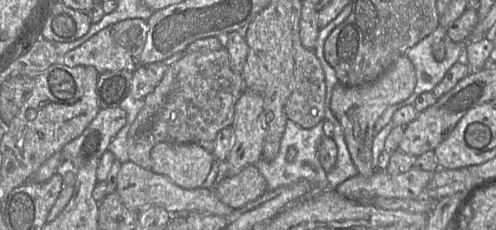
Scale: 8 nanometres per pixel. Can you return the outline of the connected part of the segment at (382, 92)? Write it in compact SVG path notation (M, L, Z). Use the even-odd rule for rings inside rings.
M403 55L382 76L369 84L347 86L339 82L334 87L330 107L342 126L344 138L358 175L370 177L376 172L372 157L375 123L389 106L401 103L411 96L416 81L416 70L410 59Z

